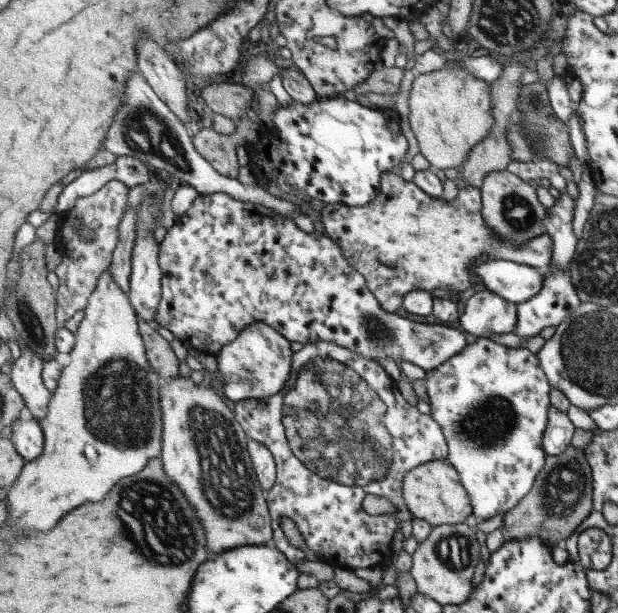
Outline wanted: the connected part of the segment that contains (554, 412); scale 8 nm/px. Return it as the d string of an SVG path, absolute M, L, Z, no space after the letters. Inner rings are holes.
M551 405L550 411L548 411L547 432L543 438L546 454L562 454L571 445L576 429L570 422L566 411L558 409L556 405Z

